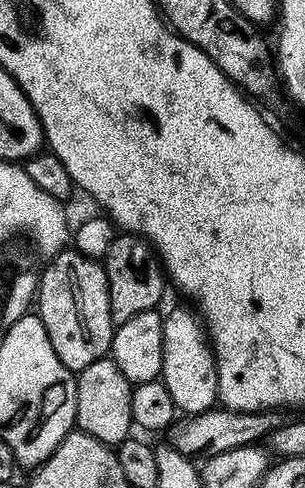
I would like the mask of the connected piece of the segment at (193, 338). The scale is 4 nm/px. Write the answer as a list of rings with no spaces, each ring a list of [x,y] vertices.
[[[190,308],[187,309],[175,309],[171,314],[168,312],[163,319],[163,372],[161,380],[165,383],[165,387],[169,387],[169,395],[173,395],[176,410],[183,415],[207,411],[216,404],[219,395],[215,354],[211,352],[211,342],[200,318]]]

